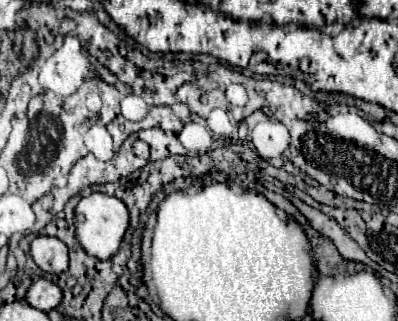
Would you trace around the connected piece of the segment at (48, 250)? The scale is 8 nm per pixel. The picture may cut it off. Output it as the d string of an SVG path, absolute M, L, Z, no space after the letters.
M36 236L30 244L30 256L36 266L48 274L62 274L68 270L68 248L58 238Z

